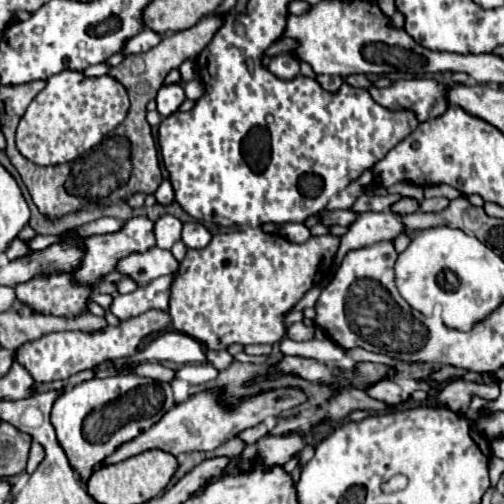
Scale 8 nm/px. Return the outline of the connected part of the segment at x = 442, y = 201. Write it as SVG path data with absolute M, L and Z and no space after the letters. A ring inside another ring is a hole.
M432 197L432 199L422 199L420 201L420 209L422 211L442 211L444 207L448 207L448 199L446 197Z

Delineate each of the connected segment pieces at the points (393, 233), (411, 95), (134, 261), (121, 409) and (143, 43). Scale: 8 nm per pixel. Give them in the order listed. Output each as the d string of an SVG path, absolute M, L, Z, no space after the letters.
M392 211L360 213L350 225L348 233L342 235L342 243L334 259L334 272L350 249L368 247L378 241L394 241L400 233L406 233L406 227L404 223L400 223L398 215L392 215Z
M398 79L390 87L370 87L370 95L386 109L412 109L418 121L428 121L444 113L448 107L444 93L448 85L434 79Z
M152 247L140 255L126 255L116 263L118 273L132 279L138 287L146 287L152 283L152 279L158 279L162 275L174 275L178 269L178 261L172 257L168 249Z
M114 375L106 379L92 379L72 389L66 389L52 407L52 425L58 435L72 469L82 483L88 481L96 465L102 465L122 443L132 441L140 433L156 425L162 415L174 407L174 393L170 383L140 375Z
M144 29L142 33L138 33L136 37L132 37L132 39L128 39L126 43L124 43L124 53L128 55L128 53L142 53L142 51L148 51L148 49L152 49L152 47L156 47L160 41L162 41L162 33L156 33L156 31L152 31L152 29Z

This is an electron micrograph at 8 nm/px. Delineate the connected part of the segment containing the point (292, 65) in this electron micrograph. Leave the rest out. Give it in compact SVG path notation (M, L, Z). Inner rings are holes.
M286 53L286 55L274 57L274 59L270 61L268 69L270 69L276 77L280 77L280 79L294 79L294 77L300 73L300 63L298 63L298 59L296 59L294 55Z

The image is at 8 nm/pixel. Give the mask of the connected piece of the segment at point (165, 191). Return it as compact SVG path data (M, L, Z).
M162 181L160 187L158 187L158 191L154 193L154 197L156 197L156 201L158 201L160 205L168 205L168 203L172 203L172 201L174 201L174 191L172 191L170 181Z

